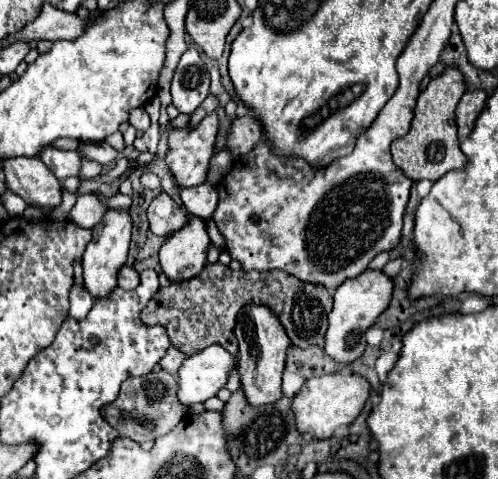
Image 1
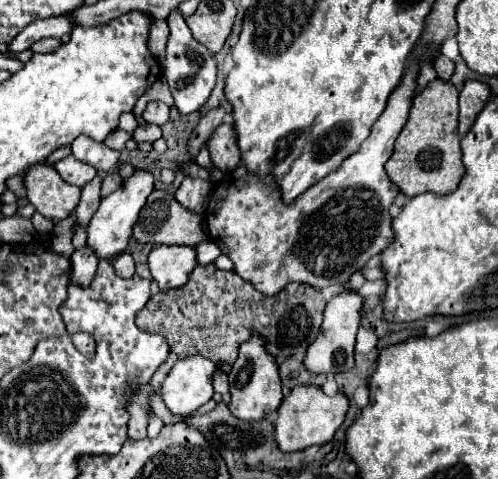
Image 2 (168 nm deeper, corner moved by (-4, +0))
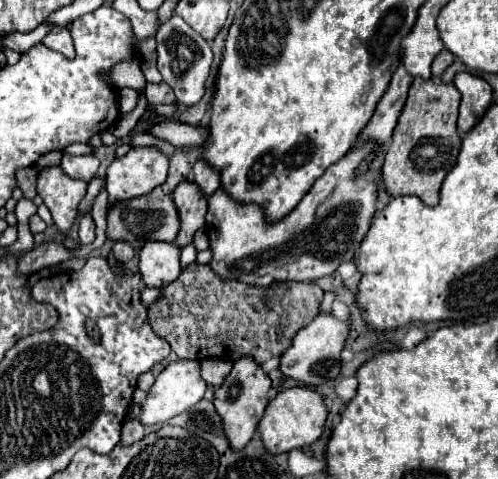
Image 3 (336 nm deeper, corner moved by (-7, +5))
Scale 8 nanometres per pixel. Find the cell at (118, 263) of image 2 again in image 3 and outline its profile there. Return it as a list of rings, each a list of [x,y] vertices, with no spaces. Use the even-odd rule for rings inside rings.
[[[117,241],[113,245],[113,255],[115,255],[115,259],[119,263],[125,263],[125,261],[129,261],[133,257],[133,247],[129,243],[125,243],[125,241]]]

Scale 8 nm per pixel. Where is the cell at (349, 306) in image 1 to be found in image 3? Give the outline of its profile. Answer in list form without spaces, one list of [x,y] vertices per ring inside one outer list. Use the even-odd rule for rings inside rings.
[[[319,313],[307,327],[297,331],[291,347],[281,355],[281,361],[279,361],[281,373],[309,387],[317,387],[329,379],[335,379],[341,369],[339,357],[341,357],[347,333],[349,333],[349,323],[341,323],[333,315]]]

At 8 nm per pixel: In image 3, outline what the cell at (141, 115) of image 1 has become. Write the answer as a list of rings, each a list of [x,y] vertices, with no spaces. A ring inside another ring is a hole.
[[[147,83],[145,85],[145,97],[153,105],[173,103],[175,101],[175,95],[173,95],[173,91],[167,83]]]

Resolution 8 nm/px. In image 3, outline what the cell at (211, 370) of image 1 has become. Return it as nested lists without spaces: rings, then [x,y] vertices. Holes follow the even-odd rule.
[[[191,359],[191,361],[173,361],[169,363],[167,369],[163,369],[153,387],[147,391],[147,397],[141,405],[141,417],[139,421],[143,425],[157,425],[157,423],[165,423],[171,417],[191,409],[195,403],[199,403],[203,399],[203,393],[207,391],[207,385],[203,383],[203,377],[199,375],[199,361]]]

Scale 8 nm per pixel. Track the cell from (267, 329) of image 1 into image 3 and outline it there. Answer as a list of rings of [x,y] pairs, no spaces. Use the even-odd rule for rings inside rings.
[[[239,359],[239,361],[235,361],[235,365],[233,365],[231,373],[227,375],[227,379],[223,381],[223,385],[215,391],[213,405],[221,417],[225,437],[233,451],[241,451],[253,437],[255,427],[267,407],[269,389],[271,389],[271,379],[261,371],[261,367],[253,359]]]

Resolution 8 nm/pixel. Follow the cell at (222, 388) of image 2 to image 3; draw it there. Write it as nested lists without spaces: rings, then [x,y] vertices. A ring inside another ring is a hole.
[[[203,359],[201,361],[201,377],[205,379],[207,385],[211,387],[219,387],[225,377],[229,375],[233,363],[225,361],[225,359]]]

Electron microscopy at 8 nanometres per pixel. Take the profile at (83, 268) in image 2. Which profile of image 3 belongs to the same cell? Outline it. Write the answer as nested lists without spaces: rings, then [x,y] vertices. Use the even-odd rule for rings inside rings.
[[[79,215],[79,243],[89,245],[95,239],[95,223],[91,215]]]

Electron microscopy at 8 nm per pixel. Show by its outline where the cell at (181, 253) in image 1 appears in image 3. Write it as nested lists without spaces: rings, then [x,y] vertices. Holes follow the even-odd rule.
[[[149,241],[139,253],[139,273],[145,287],[165,287],[173,283],[179,273],[179,247],[175,243]]]

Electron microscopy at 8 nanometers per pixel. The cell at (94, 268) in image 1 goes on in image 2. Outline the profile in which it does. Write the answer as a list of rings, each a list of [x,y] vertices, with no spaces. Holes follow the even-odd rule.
[[[136,170],[132,178],[126,178],[122,182],[122,188],[120,190],[116,190],[110,196],[102,198],[100,208],[92,216],[92,220],[88,224],[88,230],[86,230],[88,232],[86,244],[94,250],[94,254],[98,256],[98,260],[116,258],[116,256],[120,256],[128,248],[128,242],[132,238],[132,226],[136,224],[138,214],[144,208],[146,198],[150,196],[152,190],[154,190],[154,176],[150,172]]]

